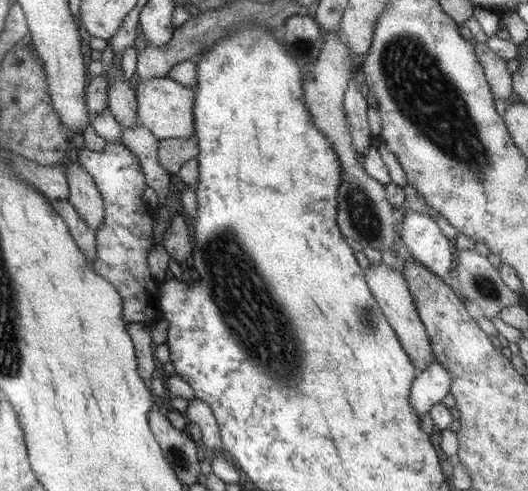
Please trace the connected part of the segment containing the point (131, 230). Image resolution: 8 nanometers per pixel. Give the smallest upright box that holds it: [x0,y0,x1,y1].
[78,143,162,323]

